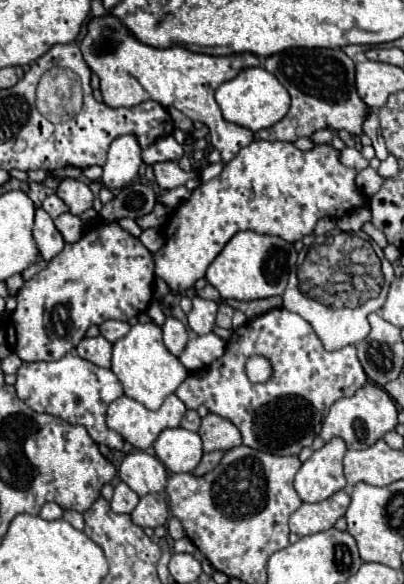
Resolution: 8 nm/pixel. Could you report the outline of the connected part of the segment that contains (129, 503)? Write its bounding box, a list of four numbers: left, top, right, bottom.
[111,481,139,513]

